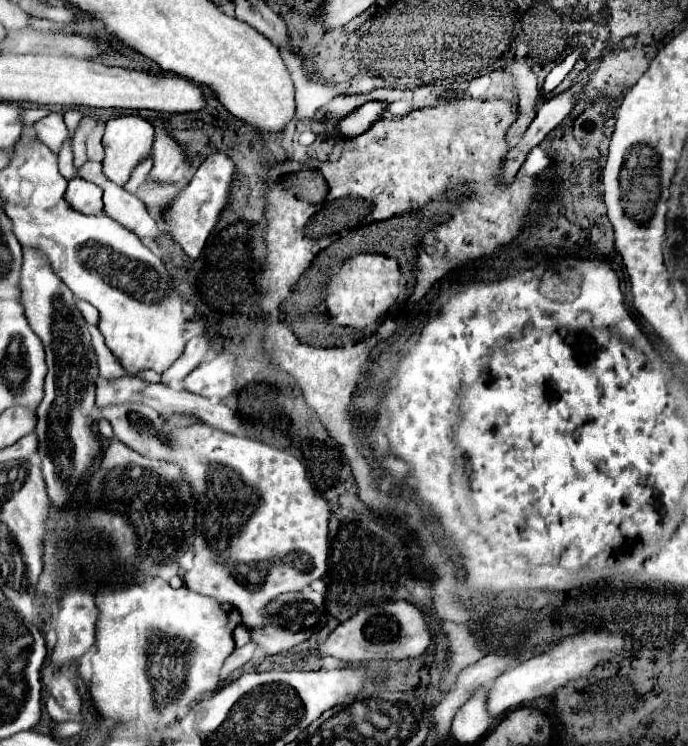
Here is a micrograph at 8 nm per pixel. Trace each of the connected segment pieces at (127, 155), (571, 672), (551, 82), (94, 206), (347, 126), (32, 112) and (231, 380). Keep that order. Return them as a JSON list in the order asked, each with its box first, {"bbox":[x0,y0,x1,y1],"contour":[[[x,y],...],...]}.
[{"bbox":[102,115,154,187],"contour":[[[124,115],[124,117],[112,119],[106,123],[106,133],[104,133],[102,143],[104,143],[104,151],[106,151],[106,157],[102,161],[102,171],[106,173],[106,177],[110,181],[124,187],[128,183],[132,171],[144,161],[144,157],[148,157],[152,153],[154,127],[138,115]]]},{"bbox":[486,631,622,725],"contour":[[[586,631],[586,633],[580,633],[576,637],[564,639],[560,645],[552,647],[548,653],[532,657],[532,659],[520,663],[518,667],[502,673],[490,685],[488,695],[486,695],[486,709],[488,709],[490,723],[492,725],[498,723],[504,715],[508,715],[510,711],[518,709],[520,705],[524,705],[528,701],[552,695],[558,687],[566,685],[572,679],[588,675],[596,665],[608,663],[610,659],[614,659],[620,653],[622,653],[622,639],[616,637],[616,635],[602,633],[602,631],[598,631],[598,633]]]},{"bbox":[542,47,580,97],"contour":[[[580,47],[574,49],[560,65],[556,65],[556,67],[548,73],[548,77],[546,77],[544,85],[542,85],[542,97],[546,97],[552,89],[556,89],[556,87],[562,83],[562,79],[572,71],[572,65],[578,61],[578,57],[580,57]]]},{"bbox":[64,177,104,215],"contour":[[[82,177],[70,179],[64,197],[70,203],[70,207],[80,213],[86,213],[86,215],[104,213],[102,189],[100,189],[100,185],[94,185],[92,181],[86,181]]]},{"bbox":[334,103,384,137],"contour":[[[366,103],[346,117],[342,117],[334,129],[334,135],[338,137],[358,137],[362,135],[374,121],[380,119],[380,113],[384,111],[382,103]]]},{"bbox":[20,107,50,127],"contour":[[[38,107],[38,109],[24,109],[22,113],[20,113],[20,123],[24,125],[24,127],[30,127],[34,121],[38,121],[40,117],[44,117],[44,115],[48,115],[50,113],[47,109],[42,109],[42,107]]]},{"bbox":[184,353,236,399],"contour":[[[220,353],[210,363],[198,365],[186,379],[184,389],[202,397],[226,399],[236,385],[236,357],[232,353]]]}]

